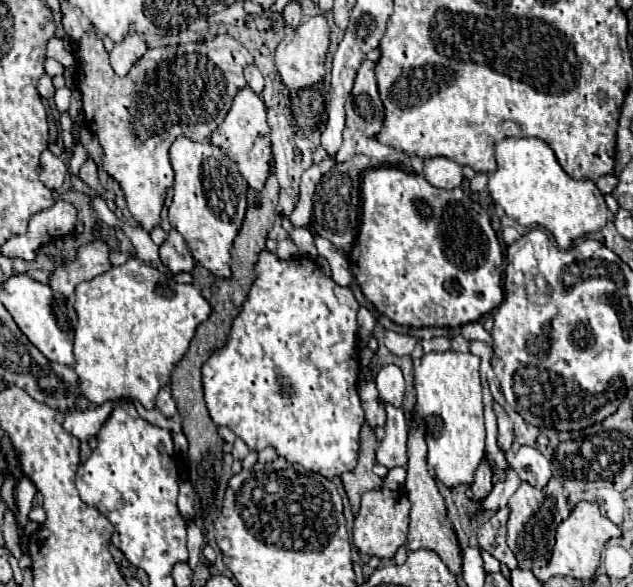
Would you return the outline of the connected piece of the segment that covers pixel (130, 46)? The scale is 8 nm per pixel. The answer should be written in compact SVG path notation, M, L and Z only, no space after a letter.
M129 32L123 42L113 46L113 50L109 54L111 56L111 66L119 76L127 76L129 70L133 68L133 64L137 60L141 60L141 56L145 52L147 52L147 46L145 46L143 36L137 34L137 32Z

